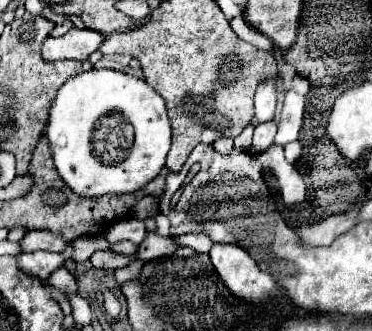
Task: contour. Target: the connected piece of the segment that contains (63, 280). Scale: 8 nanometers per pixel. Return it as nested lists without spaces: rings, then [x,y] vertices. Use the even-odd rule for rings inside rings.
[[[60,267],[56,269],[54,273],[50,273],[50,277],[46,279],[46,283],[50,287],[56,287],[58,291],[62,293],[78,293],[76,289],[76,279],[72,277],[72,273],[66,269],[66,267]]]

